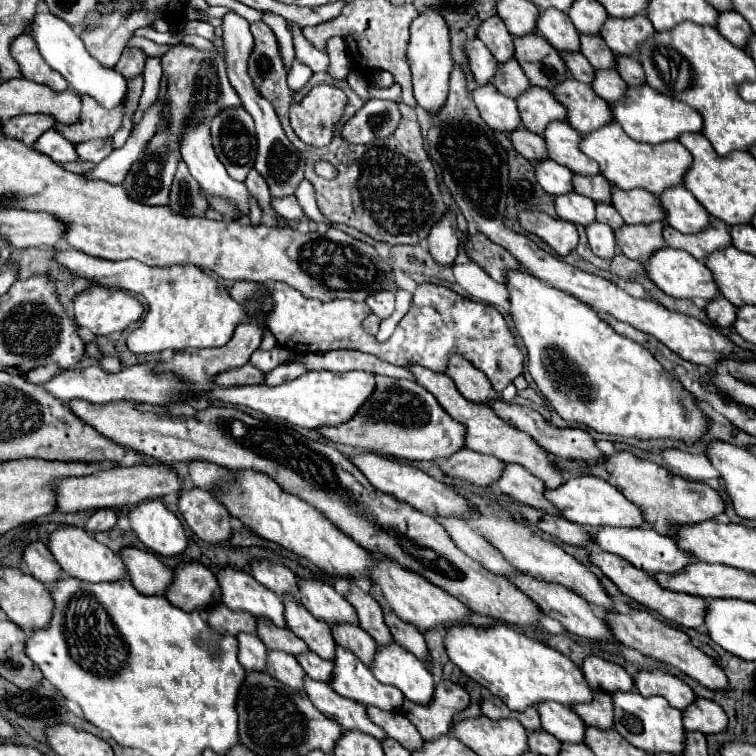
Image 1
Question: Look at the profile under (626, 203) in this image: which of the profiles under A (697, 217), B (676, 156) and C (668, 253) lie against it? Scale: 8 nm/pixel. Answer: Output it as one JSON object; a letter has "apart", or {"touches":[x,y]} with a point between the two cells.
{"A":{"touches":[661,206]},"B":{"touches":[634,188]},"C":"apart"}

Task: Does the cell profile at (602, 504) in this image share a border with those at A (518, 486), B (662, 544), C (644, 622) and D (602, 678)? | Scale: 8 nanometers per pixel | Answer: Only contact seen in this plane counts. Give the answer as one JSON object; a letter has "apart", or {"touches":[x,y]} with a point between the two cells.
{"A":{"touches":[552,503]},"B":{"touches":[616,526]},"C":"apart","D":"apart"}

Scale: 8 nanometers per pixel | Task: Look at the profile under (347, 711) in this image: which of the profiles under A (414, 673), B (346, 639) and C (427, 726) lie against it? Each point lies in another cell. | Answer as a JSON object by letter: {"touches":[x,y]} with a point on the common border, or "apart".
{"A":"apart","B":"apart","C":"apart"}

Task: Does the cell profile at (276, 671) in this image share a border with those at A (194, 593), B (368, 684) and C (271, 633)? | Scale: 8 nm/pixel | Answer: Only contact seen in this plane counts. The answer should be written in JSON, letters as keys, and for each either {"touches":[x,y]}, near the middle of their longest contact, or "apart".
{"A":"apart","B":"apart","C":{"touches":[282,650]}}

